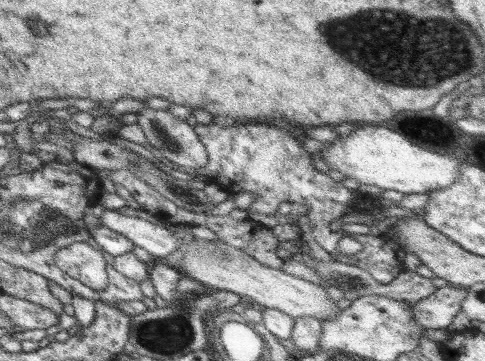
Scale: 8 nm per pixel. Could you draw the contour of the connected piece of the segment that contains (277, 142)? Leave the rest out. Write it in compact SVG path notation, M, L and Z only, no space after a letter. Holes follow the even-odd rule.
M212 121L210 124L197 124L194 129L207 151L207 164L202 171L211 185L221 185L231 196L237 193L256 193L257 198L248 209L264 215L274 215L278 205L284 201L293 204L295 208L306 205L306 216L318 245L334 260L361 267L382 284L390 283L400 272L405 271L403 261L406 253L395 241L391 245L384 245L384 241L368 241L362 237L363 248L360 252L346 255L337 250L342 232L332 232L330 223L348 214L345 212L350 203L357 210L357 205L365 198L354 196L352 190L346 188L342 182L330 178L327 171L322 173L314 168L311 154L300 145L304 138L298 128L287 131L278 125L266 125L261 121L250 125L235 123L224 127ZM362 253L376 253L376 257L362 257Z

